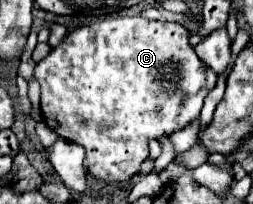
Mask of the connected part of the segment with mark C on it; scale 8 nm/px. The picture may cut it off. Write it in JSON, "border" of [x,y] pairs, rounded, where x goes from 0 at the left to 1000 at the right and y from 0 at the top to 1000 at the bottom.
{"border":[[[530,78],[530,88],[411,88],[411,98],[387,98],[372,118],[348,118],[348,127],[324,127],[324,137],[300,137],[285,157],[269,157],[245,206],[198,245],[198,265],[142,314],[134,333],[134,373],[142,392],[158,402],[166,422],[166,578],[182,588],[182,608],[229,657],[245,667],[253,686],[269,696],[292,696],[292,706],[316,706],[332,716],[340,735],[340,814],[348,814],[348,843],[364,863],[379,863],[387,882],[403,892],[498,892],[514,882],[545,833],[553,833],[553,804],[585,775],[585,686],[593,676],[632,676],[648,657],[680,657],[711,627],[727,627],[735,608],[751,608],[767,578],[791,569],[791,529],[798,529],[798,500],[822,461],[822,431],[806,422],[806,392],[814,392],[814,324],[791,304],[791,284],[775,275],[767,235],[743,216],[743,147],[696,108],[593,108],[561,78]]]}

